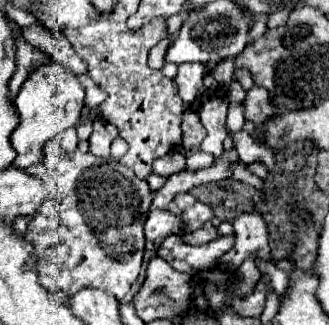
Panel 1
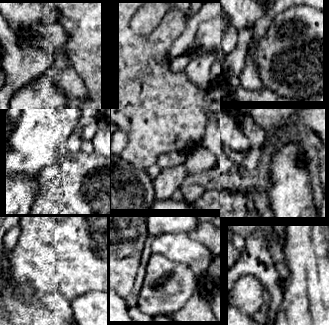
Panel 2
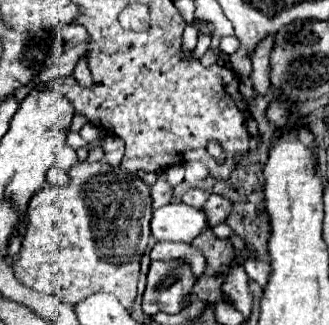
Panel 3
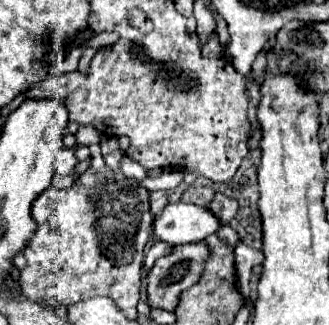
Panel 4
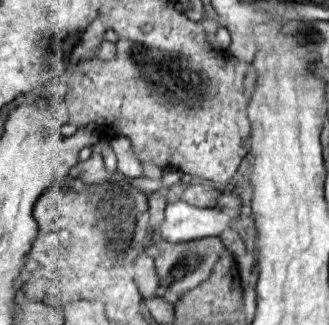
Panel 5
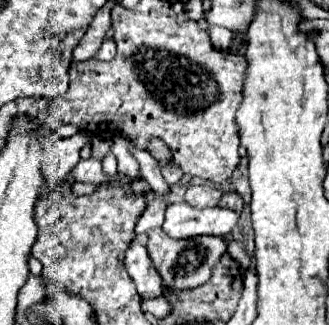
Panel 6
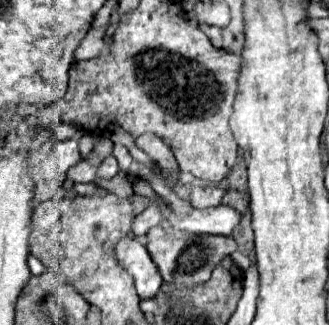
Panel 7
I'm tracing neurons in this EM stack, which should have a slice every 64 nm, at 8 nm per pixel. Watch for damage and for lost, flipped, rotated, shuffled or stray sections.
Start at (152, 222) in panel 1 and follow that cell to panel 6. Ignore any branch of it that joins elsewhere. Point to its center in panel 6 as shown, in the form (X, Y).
(183, 221)

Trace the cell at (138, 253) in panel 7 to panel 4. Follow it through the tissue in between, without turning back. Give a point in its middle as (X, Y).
(160, 250)

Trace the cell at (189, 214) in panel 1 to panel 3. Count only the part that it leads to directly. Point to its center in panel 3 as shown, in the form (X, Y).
(217, 210)

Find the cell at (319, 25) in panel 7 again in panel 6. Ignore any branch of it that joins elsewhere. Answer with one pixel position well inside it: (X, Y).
(324, 33)

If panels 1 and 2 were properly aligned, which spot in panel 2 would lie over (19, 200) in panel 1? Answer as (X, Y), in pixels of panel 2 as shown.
(24, 197)

